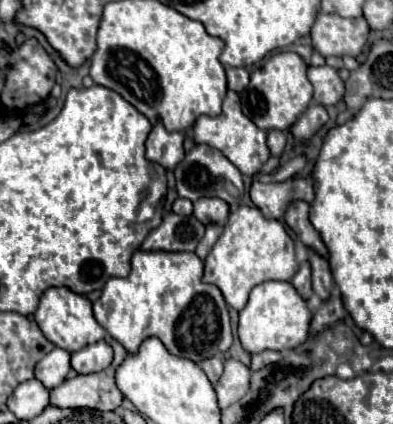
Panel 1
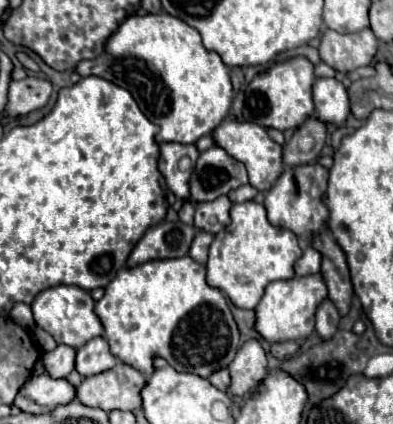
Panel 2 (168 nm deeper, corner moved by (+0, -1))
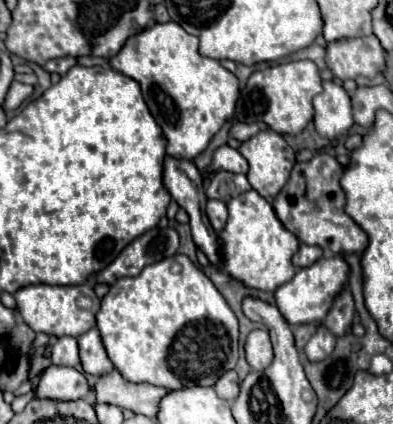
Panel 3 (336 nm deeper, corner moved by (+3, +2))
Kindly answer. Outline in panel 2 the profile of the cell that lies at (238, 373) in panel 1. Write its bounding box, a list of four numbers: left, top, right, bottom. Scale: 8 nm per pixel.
[228,341,266,395]

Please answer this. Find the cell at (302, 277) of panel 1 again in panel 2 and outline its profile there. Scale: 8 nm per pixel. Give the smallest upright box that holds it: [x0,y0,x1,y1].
[294,247,320,275]

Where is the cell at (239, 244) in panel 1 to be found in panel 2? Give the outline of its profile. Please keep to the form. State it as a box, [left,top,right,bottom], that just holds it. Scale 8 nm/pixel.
[206,201,302,309]

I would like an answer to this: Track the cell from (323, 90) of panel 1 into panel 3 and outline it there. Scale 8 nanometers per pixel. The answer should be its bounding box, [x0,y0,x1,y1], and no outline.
[313,82,353,138]

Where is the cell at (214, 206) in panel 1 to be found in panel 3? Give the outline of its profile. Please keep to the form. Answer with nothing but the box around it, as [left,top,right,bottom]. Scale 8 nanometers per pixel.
[207,200,227,232]

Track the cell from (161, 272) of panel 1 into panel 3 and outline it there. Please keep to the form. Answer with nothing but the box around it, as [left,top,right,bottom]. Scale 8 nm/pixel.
[97,254,239,390]

